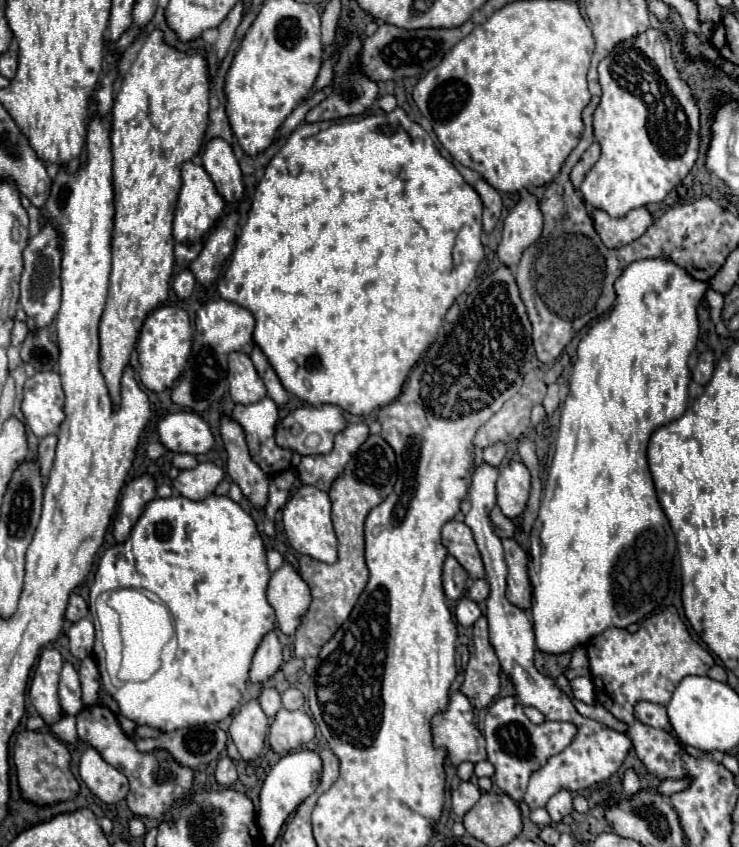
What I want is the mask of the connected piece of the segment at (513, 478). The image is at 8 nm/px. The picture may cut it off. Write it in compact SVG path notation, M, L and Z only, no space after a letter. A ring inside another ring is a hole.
M509 462L507 466L501 466L497 480L497 504L507 518L515 520L525 510L529 490L531 476L525 464Z

